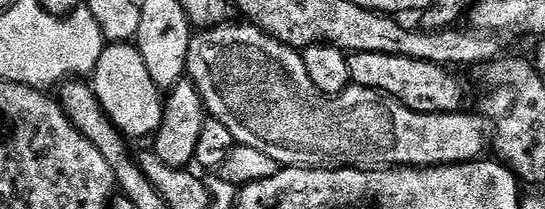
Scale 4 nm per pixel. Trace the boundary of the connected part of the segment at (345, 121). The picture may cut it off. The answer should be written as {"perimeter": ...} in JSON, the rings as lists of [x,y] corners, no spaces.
{"perimeter":[[[226,22],[218,27],[194,31],[191,46],[187,50],[185,71],[188,79],[192,80],[193,85],[196,86],[197,93],[201,95],[201,100],[205,103],[206,113],[212,119],[223,122],[223,126],[227,126],[227,130],[231,130],[233,139],[237,144],[247,146],[251,150],[259,150],[259,154],[267,154],[267,158],[272,160],[274,165],[290,168],[364,168],[366,170],[440,168],[446,164],[468,164],[470,160],[480,160],[486,155],[491,144],[491,124],[490,121],[485,119],[484,115],[468,116],[468,111],[465,110],[443,112],[436,116],[423,114],[403,106],[393,96],[384,96],[381,92],[356,86],[350,86],[346,92],[340,92],[337,96],[324,96],[315,86],[315,82],[311,82],[311,77],[307,74],[304,55],[298,49],[271,38],[263,29],[256,28],[254,24],[240,23]]]}

